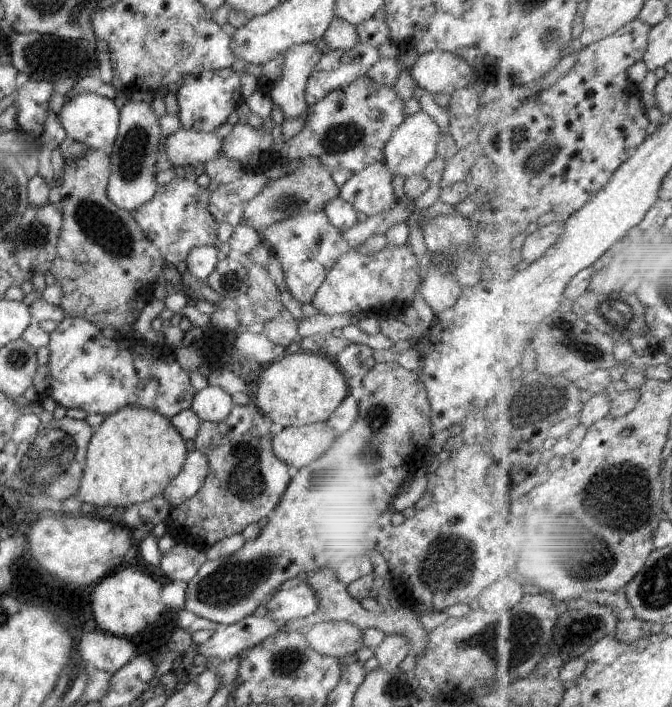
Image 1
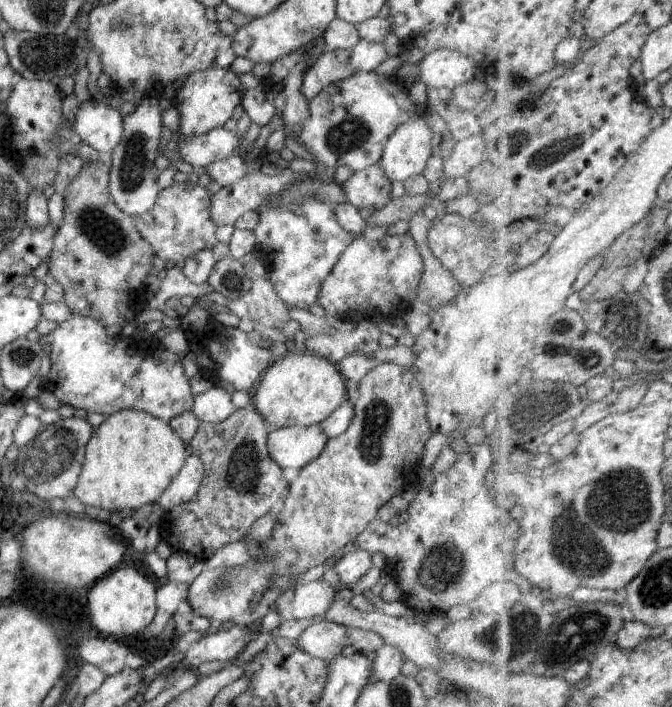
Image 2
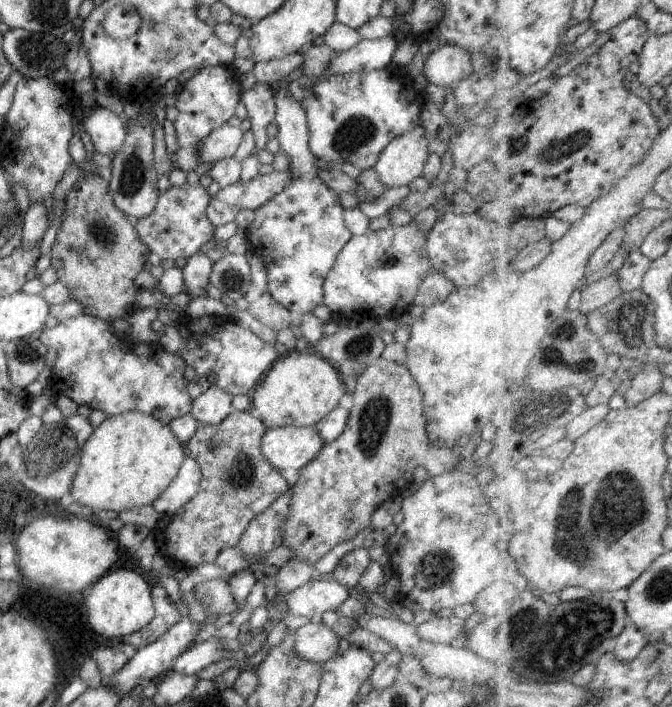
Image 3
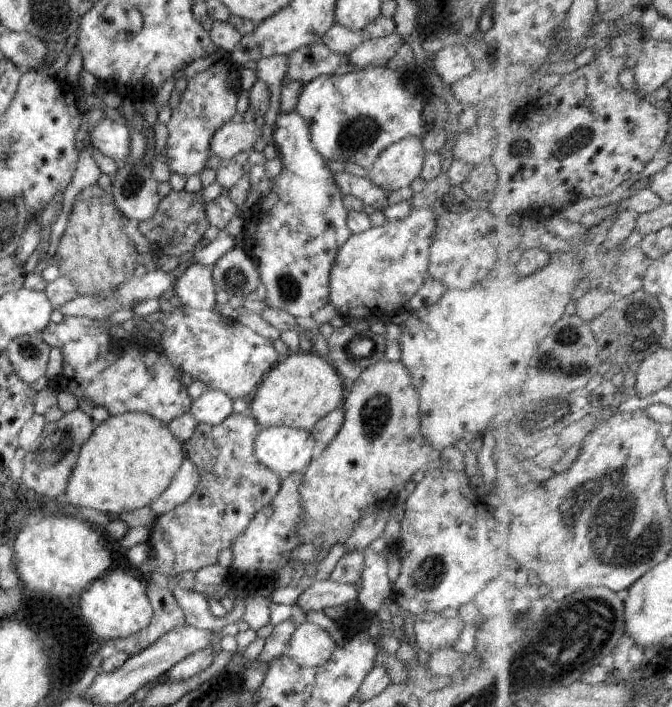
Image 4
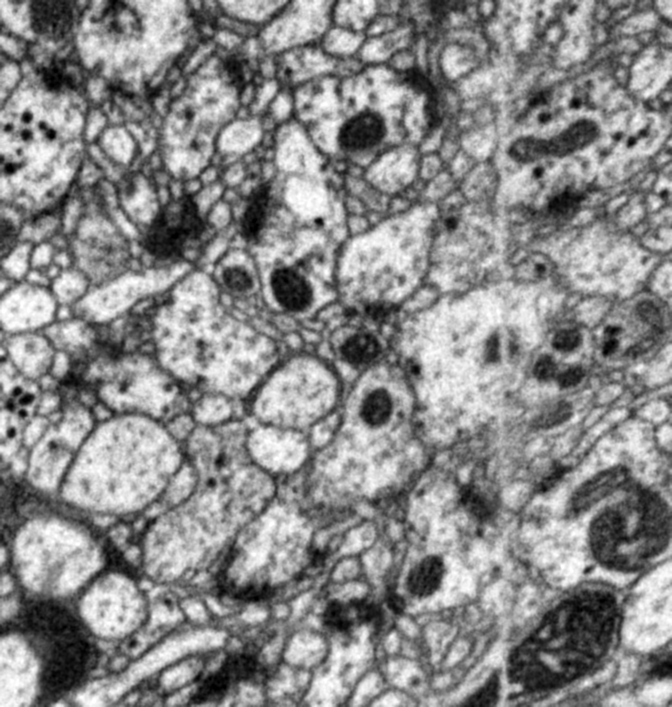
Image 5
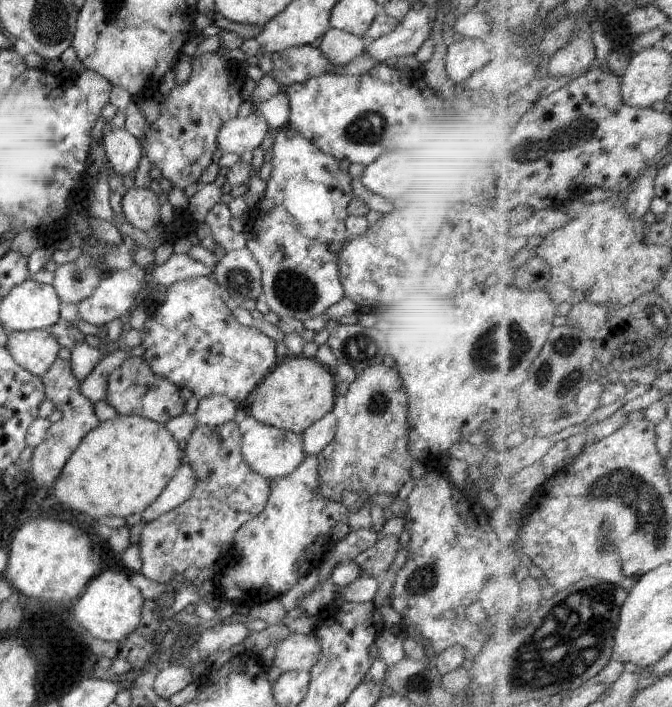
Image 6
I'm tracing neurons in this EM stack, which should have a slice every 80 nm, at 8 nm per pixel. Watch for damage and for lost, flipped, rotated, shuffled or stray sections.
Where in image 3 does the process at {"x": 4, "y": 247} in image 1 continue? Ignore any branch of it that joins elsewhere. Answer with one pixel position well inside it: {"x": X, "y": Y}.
{"x": 5, "y": 276}

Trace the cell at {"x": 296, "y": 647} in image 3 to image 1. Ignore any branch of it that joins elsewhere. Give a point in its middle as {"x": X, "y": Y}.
{"x": 334, "y": 638}

